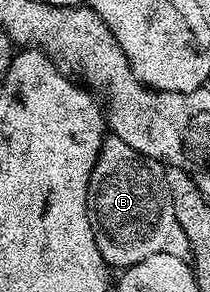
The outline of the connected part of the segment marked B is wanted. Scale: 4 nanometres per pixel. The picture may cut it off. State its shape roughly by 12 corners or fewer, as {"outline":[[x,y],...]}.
{"outline":[[109,136],[87,188],[110,268],[190,257],[162,167]]}

